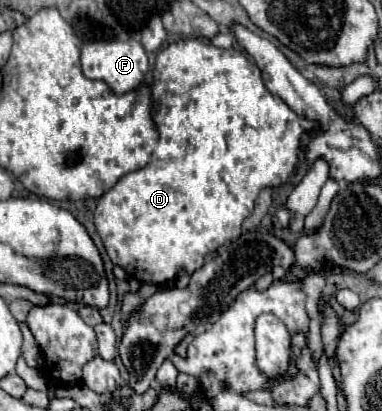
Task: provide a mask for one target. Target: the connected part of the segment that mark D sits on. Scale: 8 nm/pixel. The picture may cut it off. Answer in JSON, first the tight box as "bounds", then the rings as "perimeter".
{"bounds":[94,39,316,285],"perimeter":[[[180,39],[164,47],[154,65],[154,83],[152,83],[152,121],[158,131],[158,149],[150,155],[150,161],[144,169],[138,169],[134,173],[124,175],[110,191],[106,191],[96,205],[94,211],[94,225],[104,241],[104,247],[108,251],[108,257],[112,259],[114,265],[120,265],[126,269],[126,273],[142,283],[152,283],[152,285],[166,285],[172,283],[178,275],[178,271],[194,273],[204,265],[204,257],[218,247],[222,247],[226,241],[240,237],[240,227],[242,221],[252,213],[256,197],[260,189],[264,187],[280,187],[288,181],[288,177],[294,173],[296,163],[298,163],[298,153],[300,153],[300,139],[304,133],[312,131],[316,127],[316,121],[298,117],[286,103],[282,103],[278,97],[268,93],[264,87],[264,81],[260,77],[258,65],[240,53],[238,49],[218,49],[214,45],[208,45],[206,41],[200,39]]]}

